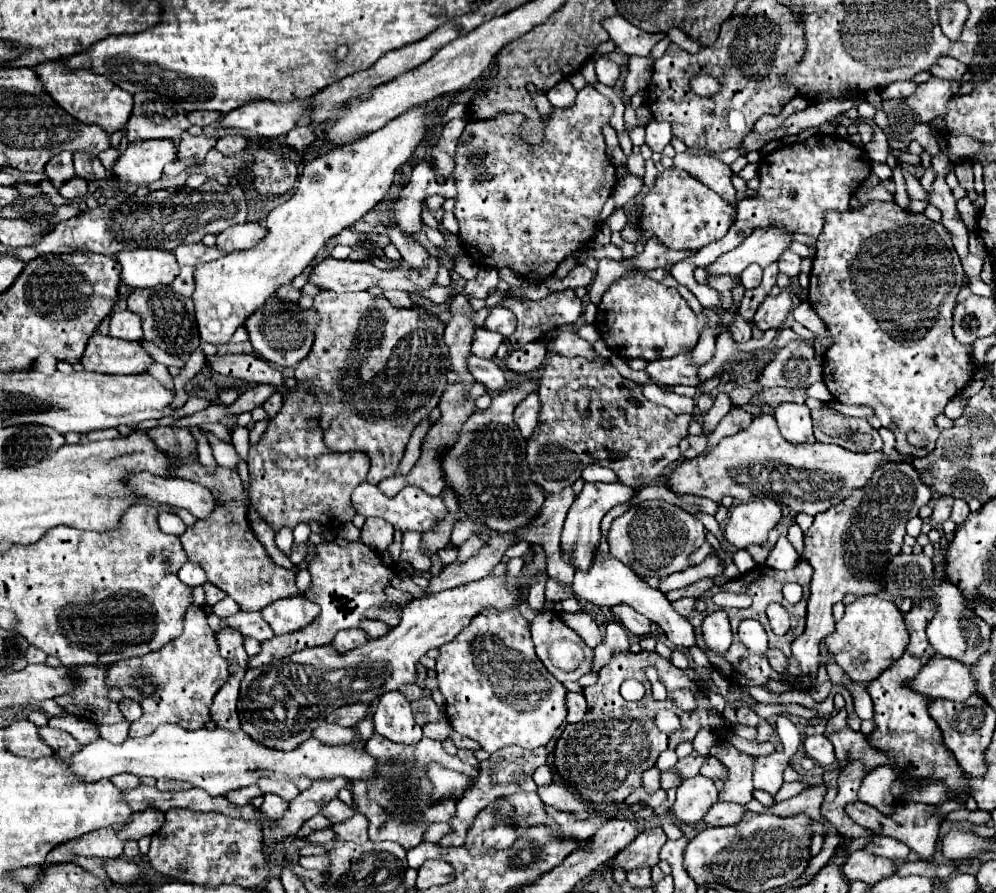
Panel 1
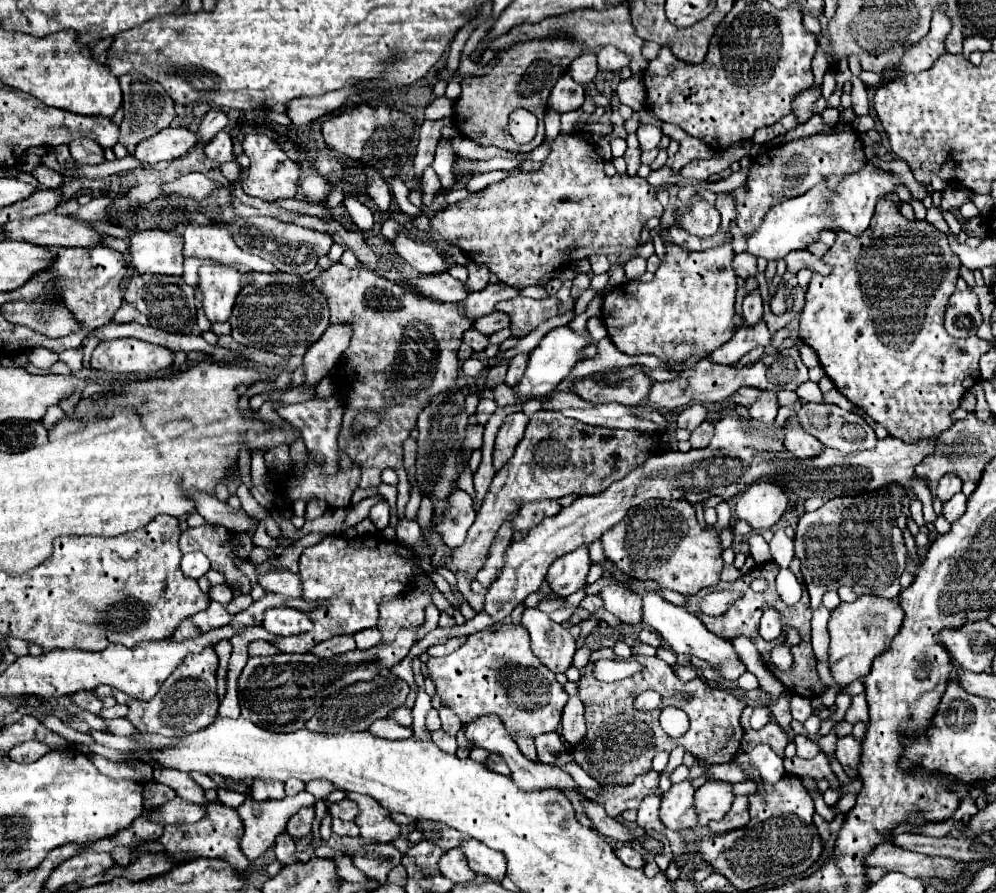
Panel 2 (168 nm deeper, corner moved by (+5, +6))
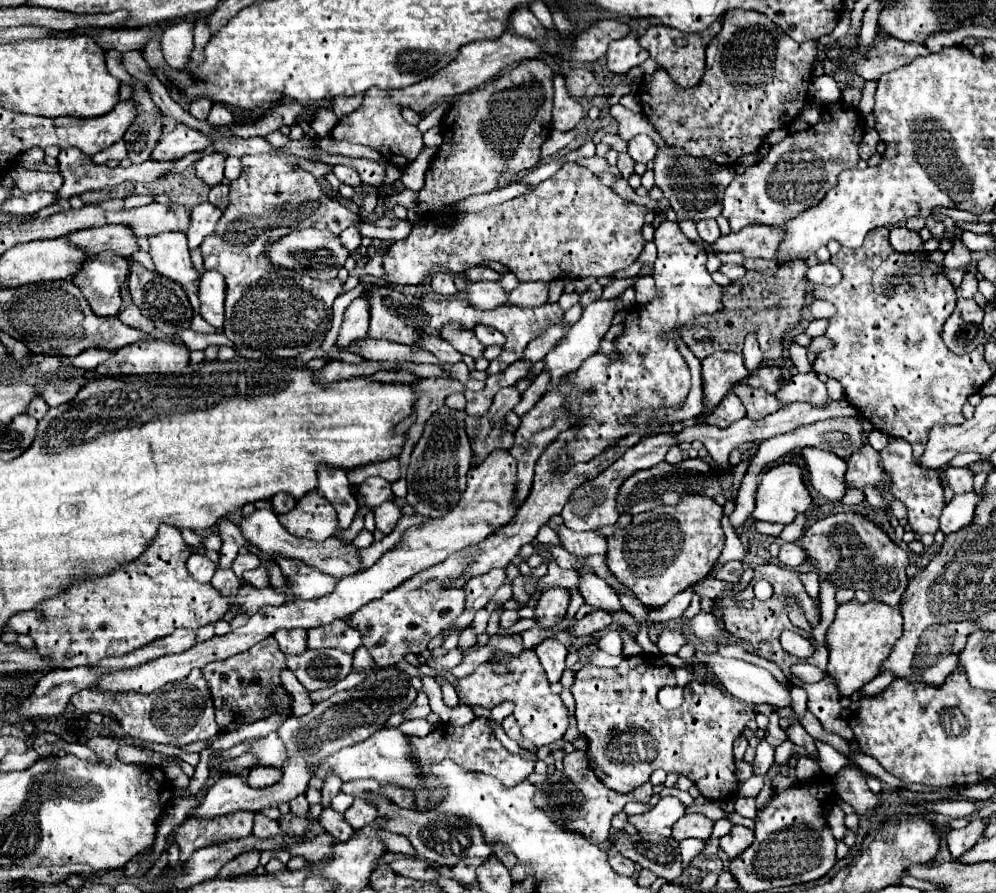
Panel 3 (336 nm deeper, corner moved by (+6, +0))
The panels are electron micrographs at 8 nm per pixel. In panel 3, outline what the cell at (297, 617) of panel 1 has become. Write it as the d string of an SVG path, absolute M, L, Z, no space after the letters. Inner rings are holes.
M281 630L275 632L275 638L283 654L301 654L307 650L307 632L305 630Z

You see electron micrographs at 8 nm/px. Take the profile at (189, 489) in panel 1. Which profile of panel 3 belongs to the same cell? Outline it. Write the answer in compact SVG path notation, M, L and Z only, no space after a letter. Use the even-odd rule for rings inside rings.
M257 510L253 516L249 518L241 518L237 524L243 532L243 536L255 544L257 548L261 548L265 554L273 556L273 554L283 554L289 558L297 558L303 560L305 564L319 568L321 572L327 572L331 576L345 578L345 576L353 576L361 570L361 558L359 558L359 550L353 544L345 544L339 538L331 536L325 542L315 542L315 540L305 540L305 538L297 538L293 534L289 534L277 520L277 514L273 510Z

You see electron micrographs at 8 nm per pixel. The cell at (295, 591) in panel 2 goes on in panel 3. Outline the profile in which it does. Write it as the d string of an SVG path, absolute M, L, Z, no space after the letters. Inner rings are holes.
M275 556L275 562L281 566L281 572L289 576L291 592L301 600L321 598L325 594L331 594L337 586L337 580L333 576L317 568L311 568L302 561Z

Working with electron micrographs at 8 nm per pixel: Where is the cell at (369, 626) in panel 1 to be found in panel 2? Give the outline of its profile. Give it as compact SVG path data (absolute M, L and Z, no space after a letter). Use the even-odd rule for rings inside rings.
M378 628L360 630L358 634L354 634L354 638L356 638L356 644L358 644L358 648L360 648L360 650L366 650L366 648L370 648L370 646L376 646L376 644L382 640L382 636L380 636Z

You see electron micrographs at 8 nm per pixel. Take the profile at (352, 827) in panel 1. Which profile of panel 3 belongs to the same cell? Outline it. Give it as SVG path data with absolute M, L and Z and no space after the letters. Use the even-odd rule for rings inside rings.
M325 808L319 816L319 824L325 828L325 832L329 832L337 842L345 842L353 836L353 828L345 822L343 814L335 812L333 808Z

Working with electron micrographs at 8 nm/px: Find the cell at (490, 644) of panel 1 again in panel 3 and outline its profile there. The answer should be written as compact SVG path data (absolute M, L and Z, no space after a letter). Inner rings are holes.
M525 650L521 656L511 656L511 658L495 658L503 666L507 666L507 674L493 674L489 664L483 664L477 668L471 676L459 680L459 694L461 700L467 700L469 704L483 706L483 708L493 708L503 700L513 700L515 702L515 718L521 726L521 732L525 734L527 740L531 740L535 746L545 746L555 740L561 740L563 734L567 732L567 708L561 702L557 694L549 690L549 682L545 680L545 670L541 668L541 662L537 660L533 650Z

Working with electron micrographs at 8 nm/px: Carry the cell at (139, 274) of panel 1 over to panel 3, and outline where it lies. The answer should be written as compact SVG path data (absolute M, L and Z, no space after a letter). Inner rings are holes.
M167 232L167 234L157 234L149 238L151 244L151 258L155 262L155 270L173 282L179 282L183 286L193 284L199 278L199 272L195 270L191 256L189 256L189 246L187 246L187 236L181 232Z

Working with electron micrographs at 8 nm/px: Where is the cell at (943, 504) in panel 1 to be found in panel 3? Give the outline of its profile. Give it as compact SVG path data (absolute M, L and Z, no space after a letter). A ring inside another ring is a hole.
M967 466L965 468L947 468L945 470L945 480L955 490L955 494L973 490L973 476L975 474Z

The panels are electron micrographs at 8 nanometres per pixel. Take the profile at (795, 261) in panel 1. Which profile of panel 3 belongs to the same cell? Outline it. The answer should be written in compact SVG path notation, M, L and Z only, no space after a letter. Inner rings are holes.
M825 262L825 264L817 264L817 266L811 266L809 272L809 282L813 284L825 284L825 286L833 286L833 284L839 284L841 282L841 272L835 264L831 262Z

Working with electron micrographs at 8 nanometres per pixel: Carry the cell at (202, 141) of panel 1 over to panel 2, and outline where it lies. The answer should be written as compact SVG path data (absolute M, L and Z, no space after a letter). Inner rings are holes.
M210 110L204 118L202 118L202 122L200 122L200 126L198 126L198 138L200 138L200 142L210 142L212 138L214 138L214 134L218 134L224 126L226 126L226 122L228 122L228 118L226 118L226 114L224 112L220 112L220 110Z

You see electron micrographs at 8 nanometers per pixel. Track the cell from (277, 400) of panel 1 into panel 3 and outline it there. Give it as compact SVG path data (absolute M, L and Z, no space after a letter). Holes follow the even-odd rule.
M321 468L317 492L323 492L323 496L337 510L339 526L349 528L359 506L357 506L355 494L351 492L351 484L347 480L347 474L343 470L335 470L335 468Z

